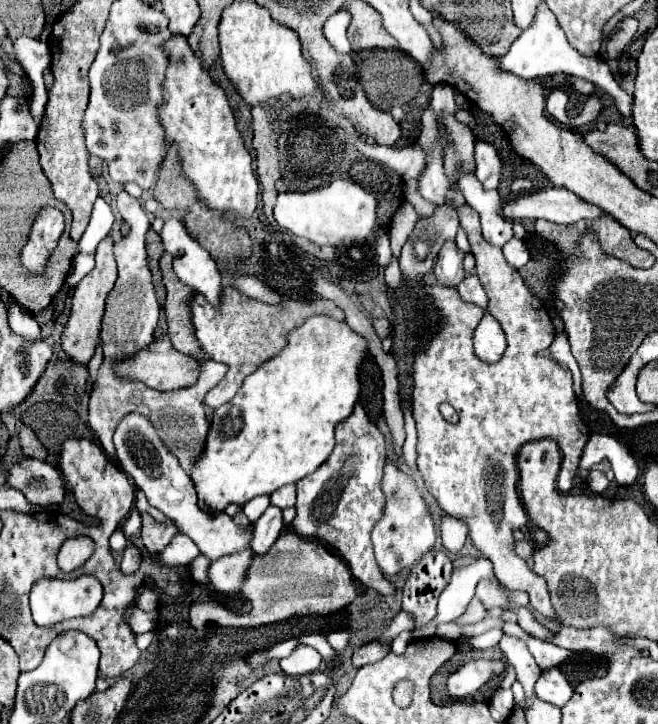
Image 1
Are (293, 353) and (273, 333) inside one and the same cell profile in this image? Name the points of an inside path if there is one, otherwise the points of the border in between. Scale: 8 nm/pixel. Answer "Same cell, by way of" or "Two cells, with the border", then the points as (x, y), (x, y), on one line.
Two cells, with the border (255, 371), (264, 362), (275, 358), (277, 353), (283, 352), (284, 348), (288, 345), (290, 332), (299, 328), (312, 316)

